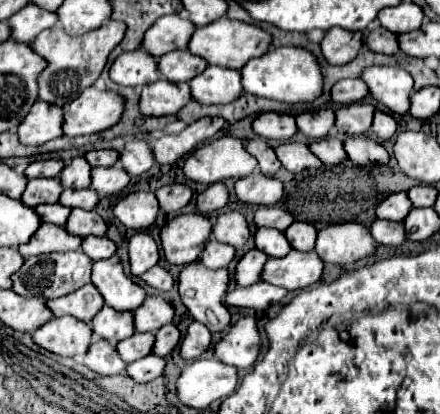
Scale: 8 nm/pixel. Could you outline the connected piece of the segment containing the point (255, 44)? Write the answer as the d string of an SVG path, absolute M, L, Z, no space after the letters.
M219 18L217 22L211 22L209 26L197 28L189 40L189 50L201 58L205 58L209 64L217 64L223 68L233 68L241 70L251 58L263 56L265 52L271 50L271 40L273 36L253 24L241 22L241 20L229 20L229 18Z

